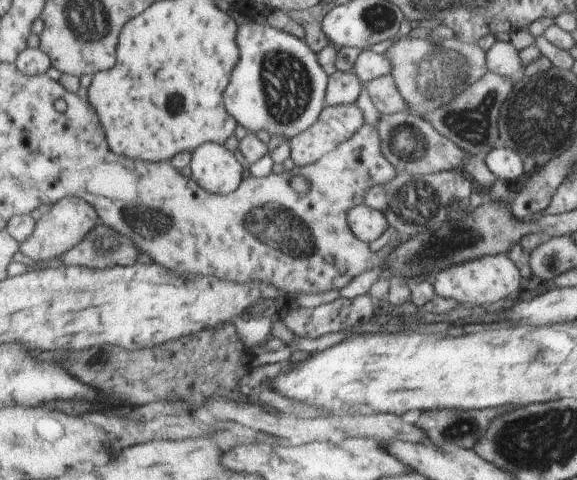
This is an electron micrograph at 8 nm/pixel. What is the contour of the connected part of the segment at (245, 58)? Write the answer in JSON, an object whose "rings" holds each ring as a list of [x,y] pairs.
{"rings":[[[250,21],[239,26],[236,43],[240,61],[224,91],[226,111],[251,134],[267,131],[286,141],[314,125],[324,109],[326,79],[330,78],[318,65],[316,53],[306,40],[267,23]]]}

